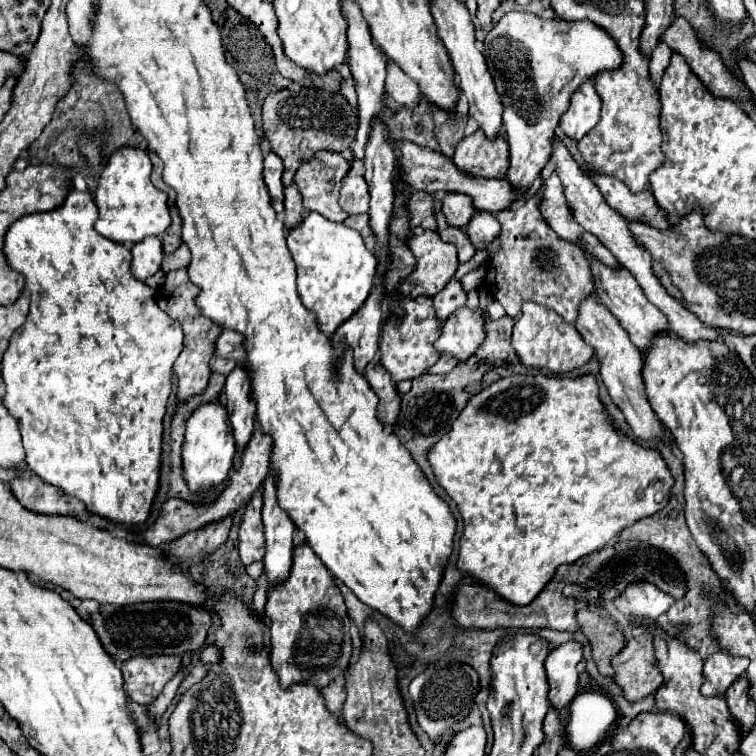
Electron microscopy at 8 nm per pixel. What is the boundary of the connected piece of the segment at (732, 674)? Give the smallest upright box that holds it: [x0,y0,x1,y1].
[701,651,749,697]

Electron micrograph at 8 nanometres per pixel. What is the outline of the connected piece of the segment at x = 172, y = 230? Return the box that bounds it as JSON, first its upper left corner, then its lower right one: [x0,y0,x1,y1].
[163,221,183,255]

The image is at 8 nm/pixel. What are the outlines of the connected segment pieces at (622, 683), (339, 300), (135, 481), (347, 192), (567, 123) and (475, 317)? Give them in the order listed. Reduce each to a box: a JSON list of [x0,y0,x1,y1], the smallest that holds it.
[[613,627,663,701],[287,213,377,337],[3,189,183,525],[339,173,369,215],[561,81,601,141],[435,307,485,361]]

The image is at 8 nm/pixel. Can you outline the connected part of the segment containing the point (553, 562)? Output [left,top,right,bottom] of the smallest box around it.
[429,373,675,605]

